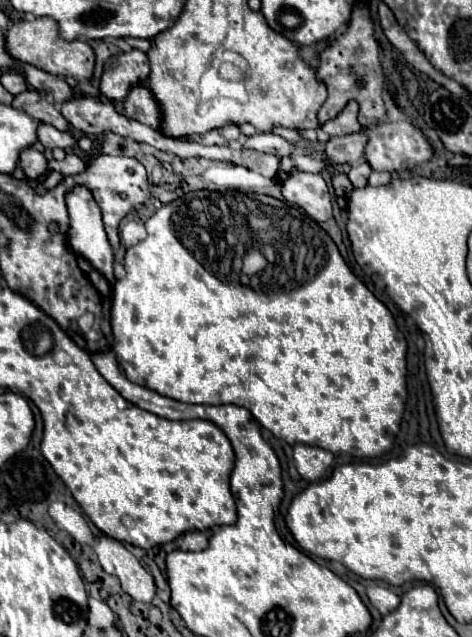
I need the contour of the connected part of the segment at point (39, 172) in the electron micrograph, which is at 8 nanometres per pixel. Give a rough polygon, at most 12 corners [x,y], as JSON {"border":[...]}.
{"border":[[28,147],[20,153],[20,167],[28,179],[44,177],[46,157]]}

